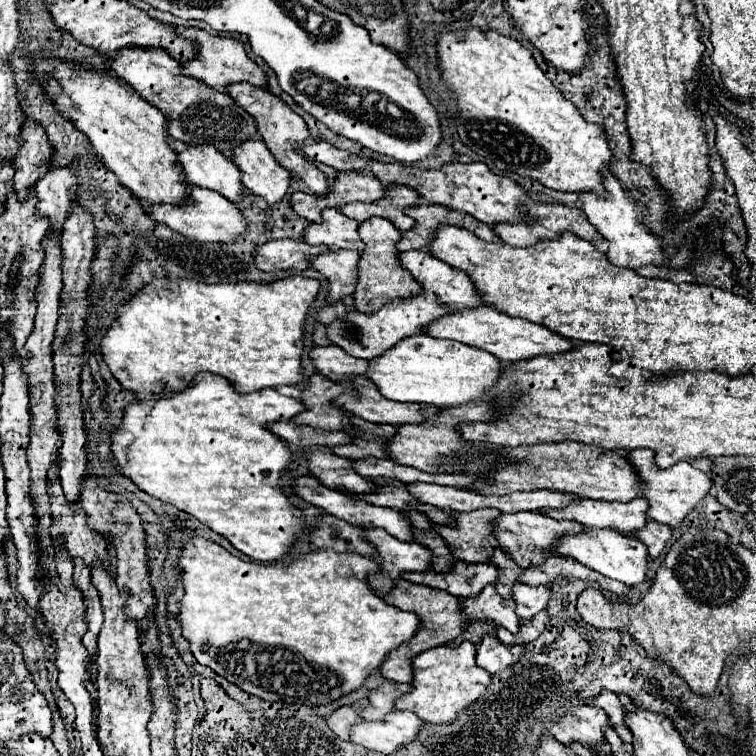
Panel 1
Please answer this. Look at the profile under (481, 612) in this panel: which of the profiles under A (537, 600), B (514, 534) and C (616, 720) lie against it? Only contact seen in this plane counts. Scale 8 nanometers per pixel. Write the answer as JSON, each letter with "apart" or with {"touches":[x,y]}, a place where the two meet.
{"A":{"touches":[514,609]},"B":"apart","C":"apart"}

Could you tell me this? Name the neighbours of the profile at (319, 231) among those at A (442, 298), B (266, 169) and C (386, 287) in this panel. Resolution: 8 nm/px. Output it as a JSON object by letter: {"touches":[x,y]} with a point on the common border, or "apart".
{"A":"apart","B":"apart","C":{"touches":[360,238]}}

